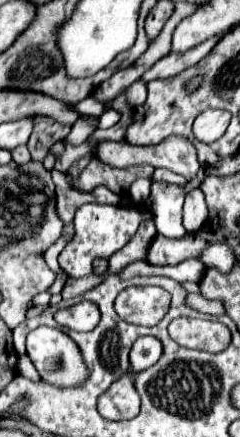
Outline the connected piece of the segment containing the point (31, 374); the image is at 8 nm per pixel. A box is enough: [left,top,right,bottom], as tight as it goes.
[17,355,39,381]

